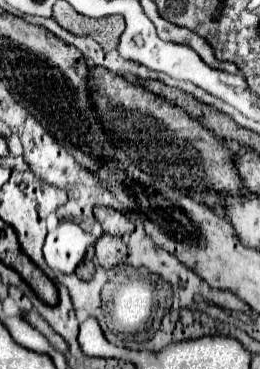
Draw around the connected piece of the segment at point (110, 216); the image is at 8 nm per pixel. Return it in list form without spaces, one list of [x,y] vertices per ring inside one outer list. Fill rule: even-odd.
[[[98,206],[98,208],[94,208],[94,216],[102,224],[102,230],[110,236],[124,236],[134,230],[134,224],[114,208]]]

